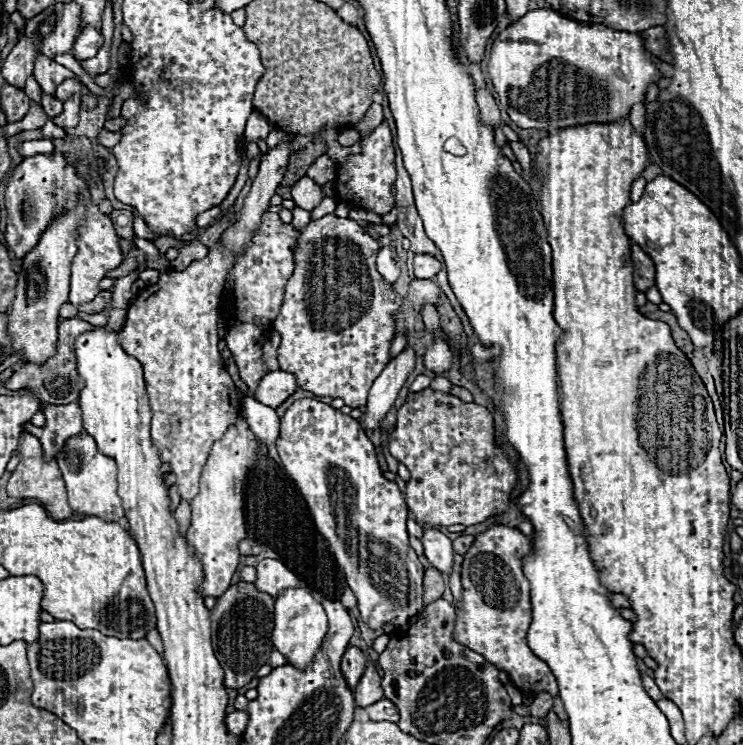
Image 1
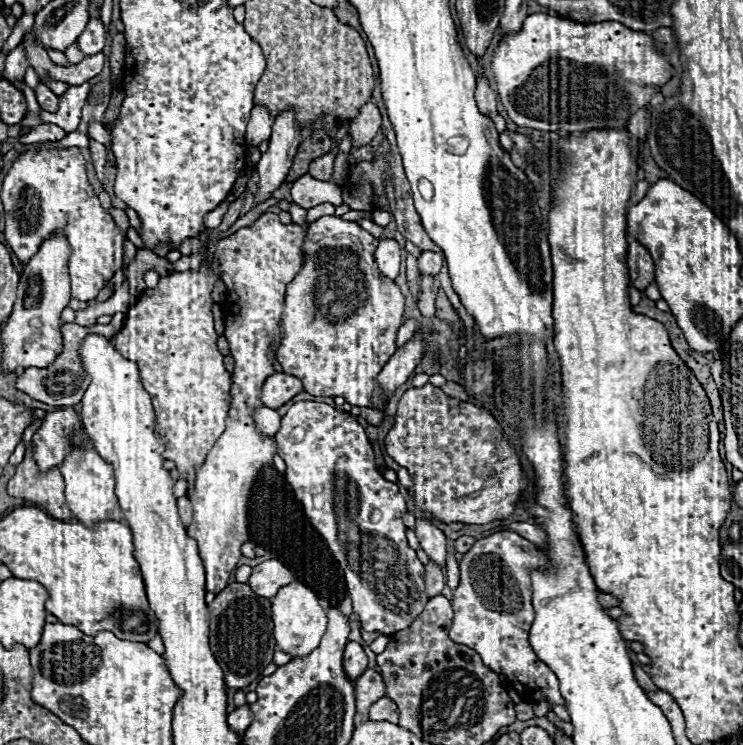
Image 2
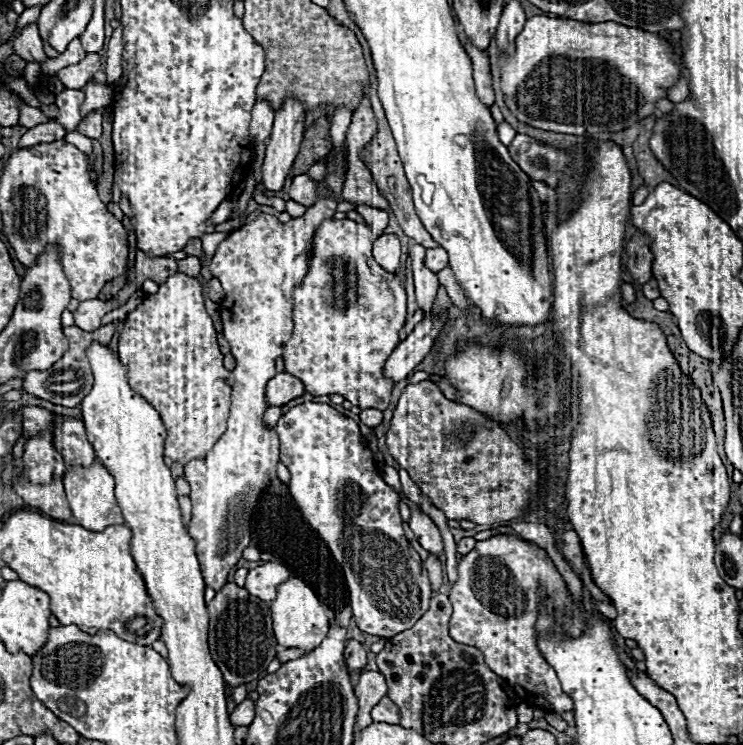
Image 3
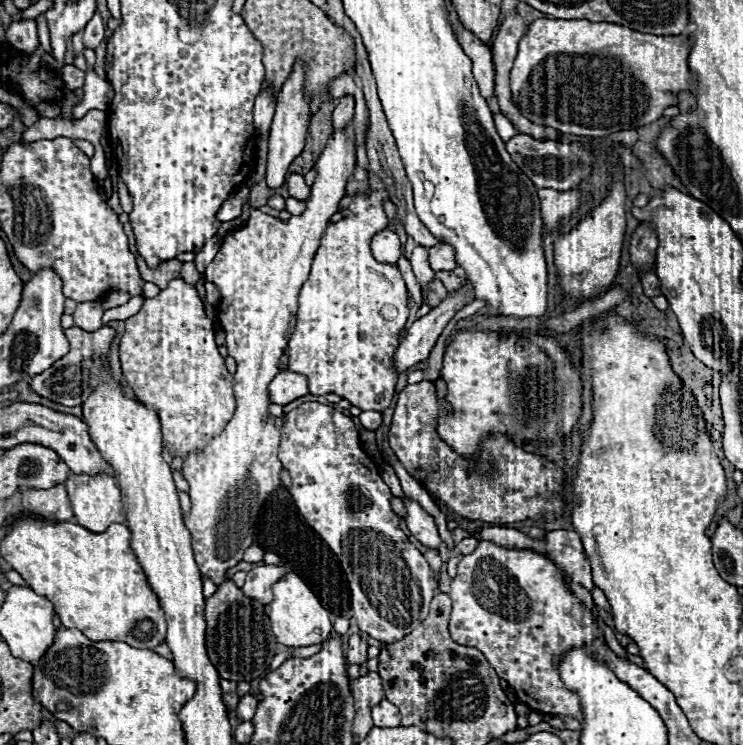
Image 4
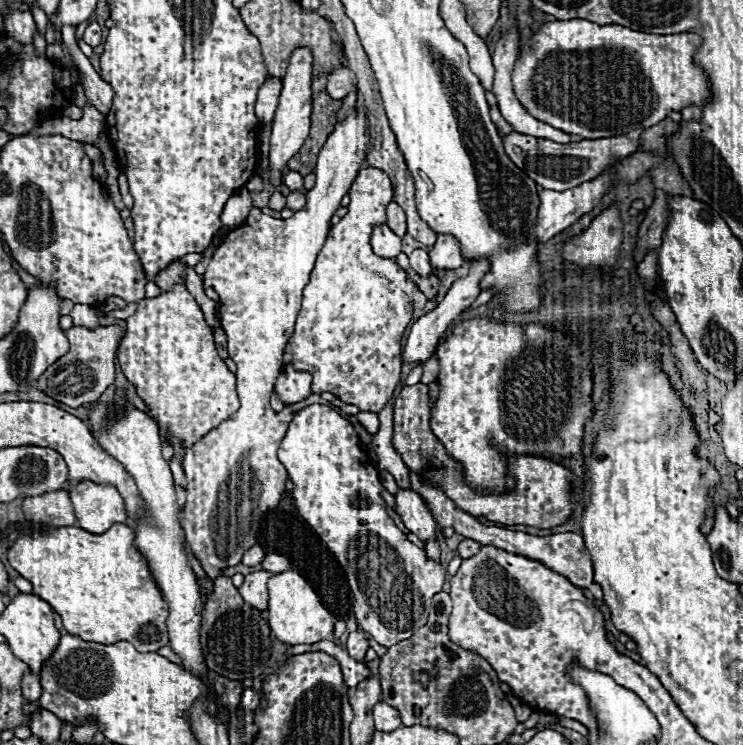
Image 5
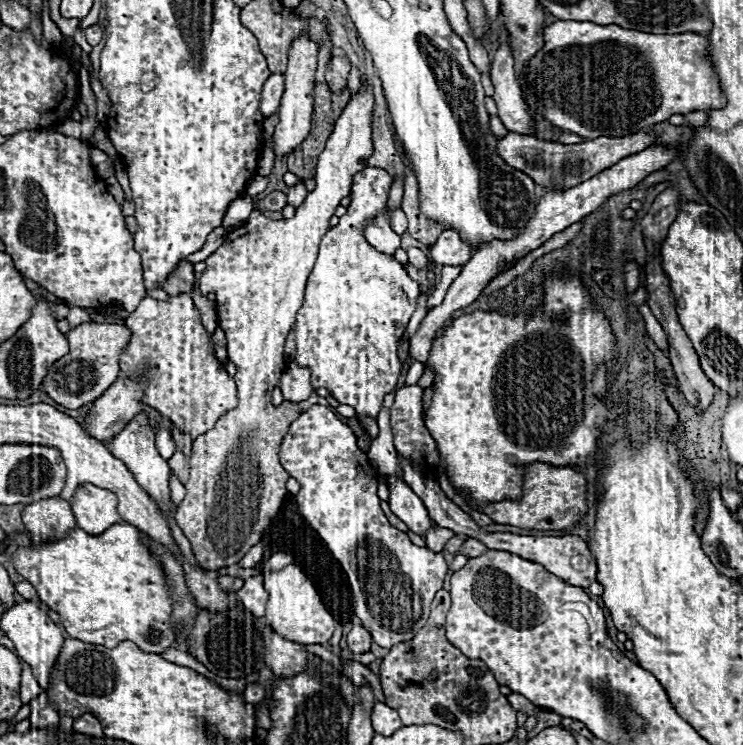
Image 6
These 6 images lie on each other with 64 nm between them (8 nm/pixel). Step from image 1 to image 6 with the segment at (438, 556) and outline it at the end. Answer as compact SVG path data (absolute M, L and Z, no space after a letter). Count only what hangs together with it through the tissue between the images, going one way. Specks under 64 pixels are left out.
M390 476L390 508L408 526L408 530L424 536L432 528L432 520L424 502L406 486L406 482Z

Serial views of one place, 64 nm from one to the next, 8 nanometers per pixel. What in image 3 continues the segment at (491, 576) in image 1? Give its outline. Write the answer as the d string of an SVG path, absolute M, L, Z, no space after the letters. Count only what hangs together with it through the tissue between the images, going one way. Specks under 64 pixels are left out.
M492 536L476 542L474 550L458 562L458 580L450 592L454 608L450 636L458 644L478 648L488 668L506 678L526 704L548 712L564 712L572 710L574 704L562 692L554 668L542 658L534 640L534 624L538 618L536 592L540 584L550 590L552 608L558 614L566 612L570 606L566 584L542 548L516 536Z

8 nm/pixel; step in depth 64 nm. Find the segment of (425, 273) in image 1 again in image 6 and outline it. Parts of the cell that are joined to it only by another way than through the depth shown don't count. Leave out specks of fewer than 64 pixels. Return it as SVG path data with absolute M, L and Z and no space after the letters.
M446 230L438 236L438 242L430 246L430 260L442 266L464 266L472 256L472 248L458 238L458 232Z

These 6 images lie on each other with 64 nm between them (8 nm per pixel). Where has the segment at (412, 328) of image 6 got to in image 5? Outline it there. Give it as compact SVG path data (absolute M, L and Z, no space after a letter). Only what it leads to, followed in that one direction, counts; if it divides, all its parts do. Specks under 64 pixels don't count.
M414 286L413 292L413 303L414 303L414 312L413 312L413 321L416 321L418 318L425 314L424 307L428 299L422 294L418 287Z

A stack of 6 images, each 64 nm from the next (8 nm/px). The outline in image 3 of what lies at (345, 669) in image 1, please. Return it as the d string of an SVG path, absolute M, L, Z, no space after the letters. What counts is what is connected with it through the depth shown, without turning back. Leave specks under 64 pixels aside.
M348 640L346 650L344 650L344 660L350 672L364 670L366 666L366 648L358 640Z

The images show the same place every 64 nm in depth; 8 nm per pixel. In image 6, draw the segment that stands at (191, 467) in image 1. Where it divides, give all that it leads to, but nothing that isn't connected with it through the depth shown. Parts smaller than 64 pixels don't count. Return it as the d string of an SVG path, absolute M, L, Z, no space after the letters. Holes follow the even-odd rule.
M300 36L288 50L288 70L284 72L284 94L282 94L280 110L278 110L280 122L276 124L276 130L274 130L274 154L276 154L276 158L284 158L290 152L294 152L294 148L300 146L310 132L316 56L318 56L318 44L314 44L308 36ZM188 294L154 300L146 296L126 318L130 340L120 354L120 370L136 380L146 380L144 404L172 422L192 440L210 430L222 414L236 408L236 384L216 358L212 334L202 326L200 312Z

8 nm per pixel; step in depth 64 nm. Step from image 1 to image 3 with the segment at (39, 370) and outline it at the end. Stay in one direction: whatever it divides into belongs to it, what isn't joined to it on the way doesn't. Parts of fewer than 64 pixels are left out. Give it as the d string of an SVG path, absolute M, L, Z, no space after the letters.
M116 322L108 324L108 326L100 326L98 330L92 330L92 332L86 332L86 330L80 330L78 326L66 326L64 328L64 334L68 338L68 350L66 354L48 370L44 372L38 372L38 370L32 370L26 374L24 378L24 384L22 388L36 396L36 398L42 398L42 400L48 400L52 404L62 404L62 406L78 406L82 402L82 398L90 392L90 386L94 382L92 374L90 374L90 366L86 362L86 346L90 346L90 342L102 342L102 344L108 344L112 340L112 334L116 332Z

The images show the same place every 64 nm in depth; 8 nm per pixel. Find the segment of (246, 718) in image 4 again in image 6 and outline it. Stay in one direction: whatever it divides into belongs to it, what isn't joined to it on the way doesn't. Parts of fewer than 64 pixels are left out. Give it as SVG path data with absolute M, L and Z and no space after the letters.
M248 684L246 690L244 690L244 700L248 704L254 704L254 706L260 704L264 700L264 688L258 686L258 684Z

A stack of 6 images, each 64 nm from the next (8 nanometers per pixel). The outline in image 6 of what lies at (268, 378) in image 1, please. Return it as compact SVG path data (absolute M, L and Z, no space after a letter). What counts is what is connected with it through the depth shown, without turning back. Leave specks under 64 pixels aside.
M290 362L284 370L284 374L280 376L278 388L282 390L282 396L288 402L306 400L314 392L314 388L310 386L310 370L300 368L298 364Z

